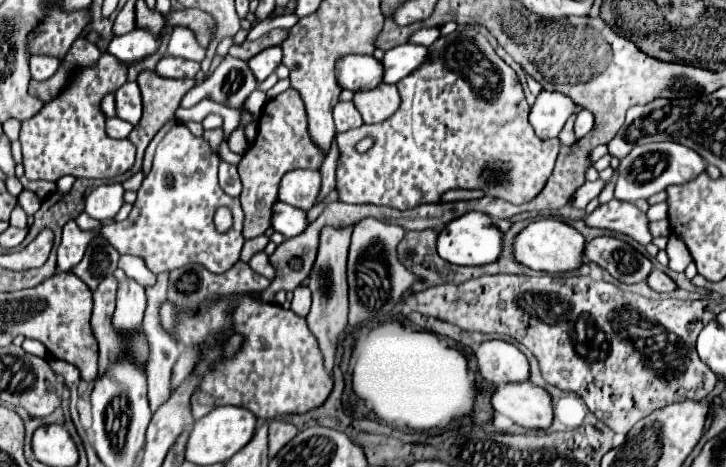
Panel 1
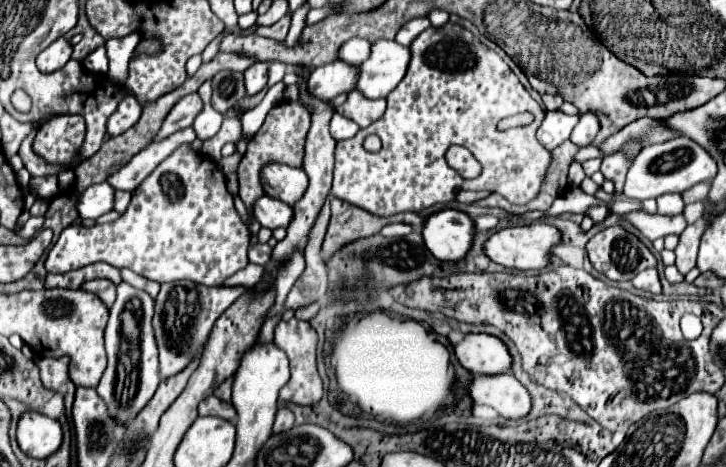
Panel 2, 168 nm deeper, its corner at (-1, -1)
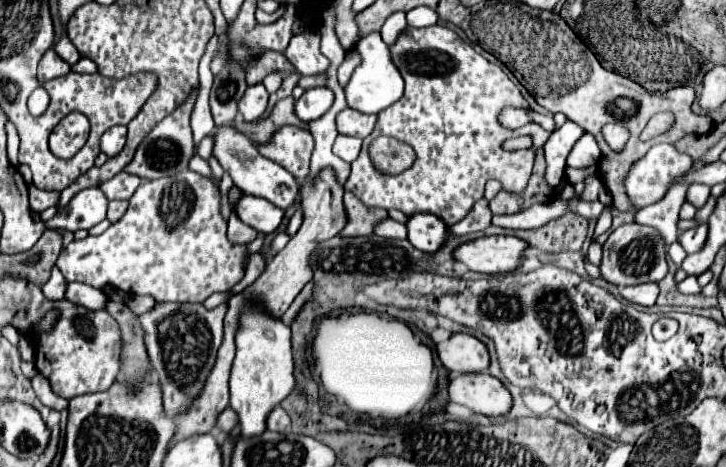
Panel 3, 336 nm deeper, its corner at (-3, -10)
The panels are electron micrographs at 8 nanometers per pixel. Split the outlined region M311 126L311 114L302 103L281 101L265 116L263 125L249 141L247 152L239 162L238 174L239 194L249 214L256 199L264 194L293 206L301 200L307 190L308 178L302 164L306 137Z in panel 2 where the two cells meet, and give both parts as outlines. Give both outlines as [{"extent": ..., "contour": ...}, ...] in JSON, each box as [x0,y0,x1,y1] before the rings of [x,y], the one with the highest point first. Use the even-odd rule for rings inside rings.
[{"extent":[236,100,311,214],"contour":[[[283,100],[267,113],[263,125],[253,136],[253,140],[249,141],[247,152],[242,156],[236,169],[239,180],[238,197],[242,198],[249,214],[252,214],[255,200],[264,195],[261,186],[261,169],[264,165],[281,163],[289,167],[302,168],[306,137],[310,126],[311,114],[306,111],[302,103]]]},{"extent":[261,163,308,206],"contour":[[[269,163],[261,169],[261,186],[264,194],[293,206],[307,190],[308,178],[303,168]]]}]

